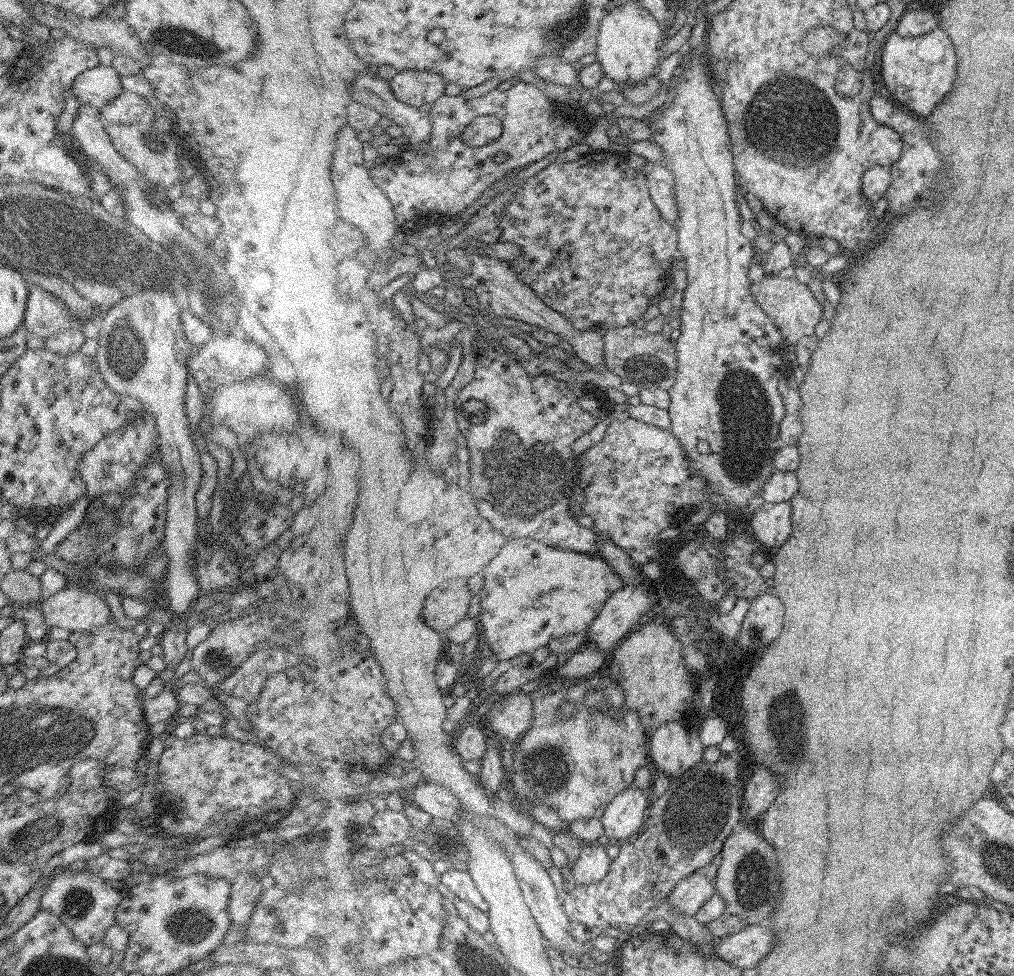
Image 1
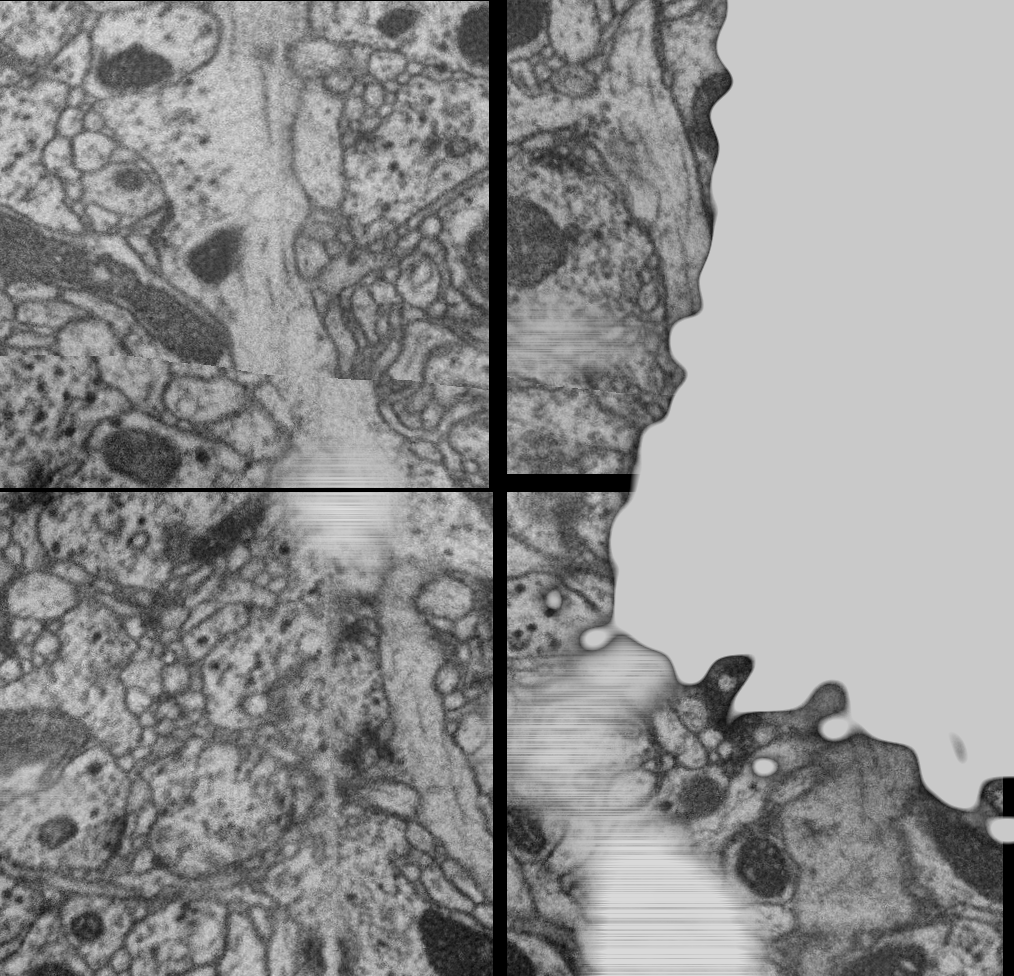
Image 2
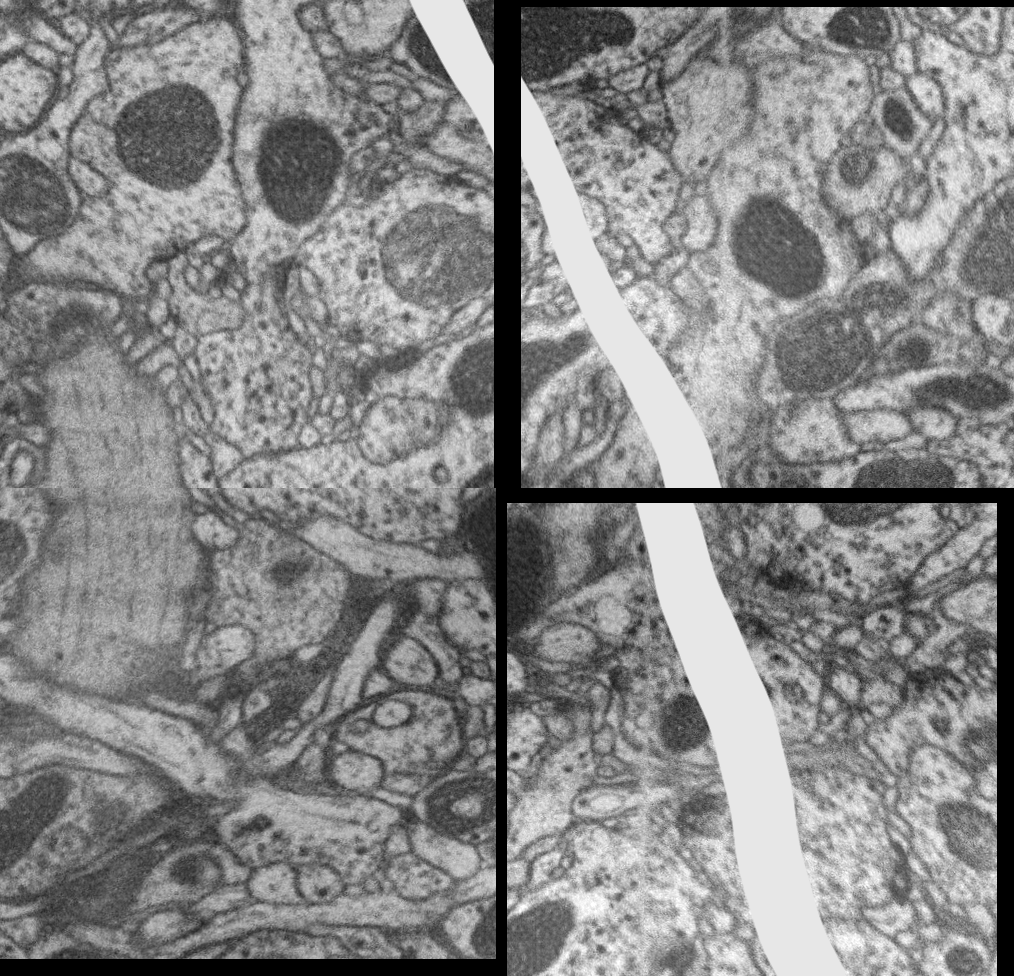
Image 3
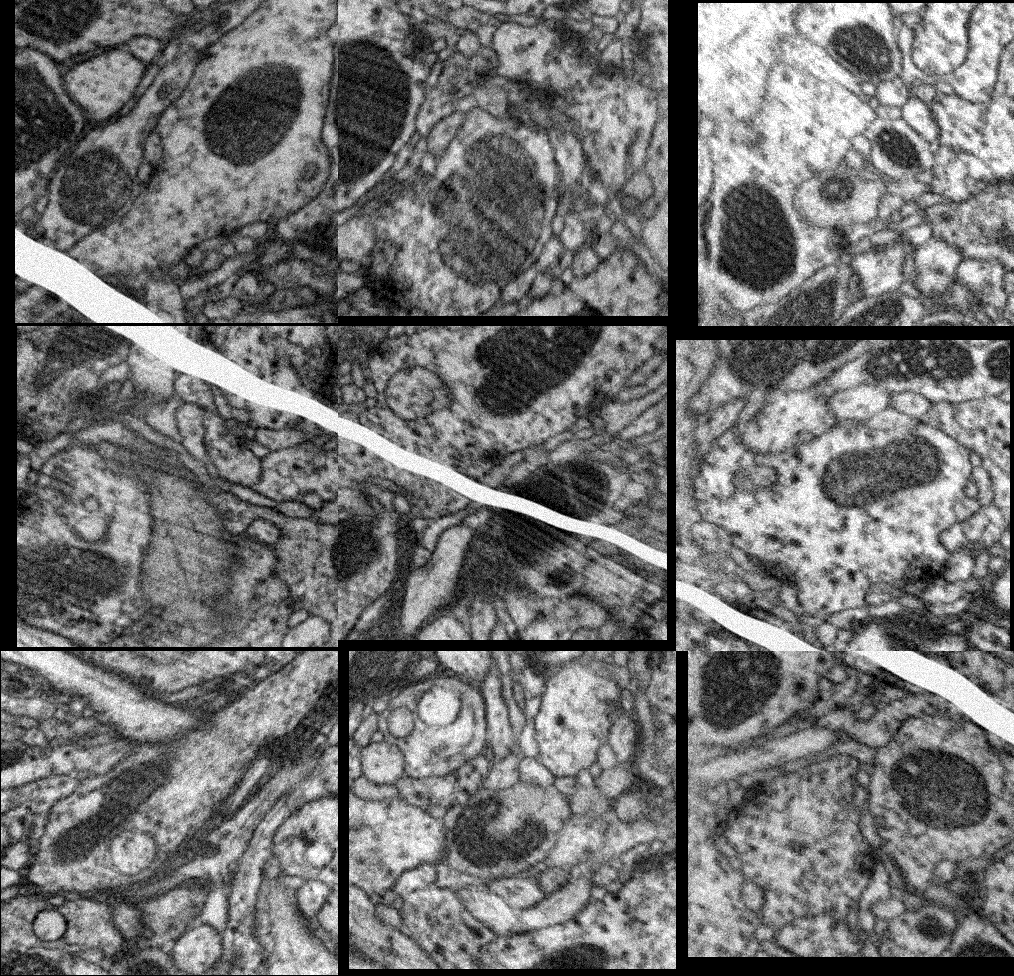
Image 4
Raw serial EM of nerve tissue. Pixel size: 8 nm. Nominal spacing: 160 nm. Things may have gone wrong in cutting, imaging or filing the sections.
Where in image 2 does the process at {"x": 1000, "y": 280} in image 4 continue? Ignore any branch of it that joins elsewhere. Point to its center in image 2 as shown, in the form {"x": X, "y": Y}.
{"x": 18, "y": 291}

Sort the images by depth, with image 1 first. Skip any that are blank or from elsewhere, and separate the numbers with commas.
1, 2, 3, 4

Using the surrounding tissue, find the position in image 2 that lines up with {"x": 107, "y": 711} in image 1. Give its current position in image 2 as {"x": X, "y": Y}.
{"x": 100, "y": 710}

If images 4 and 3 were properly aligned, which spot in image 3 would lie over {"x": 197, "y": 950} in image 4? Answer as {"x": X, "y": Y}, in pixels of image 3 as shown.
{"x": 143, "y": 947}

